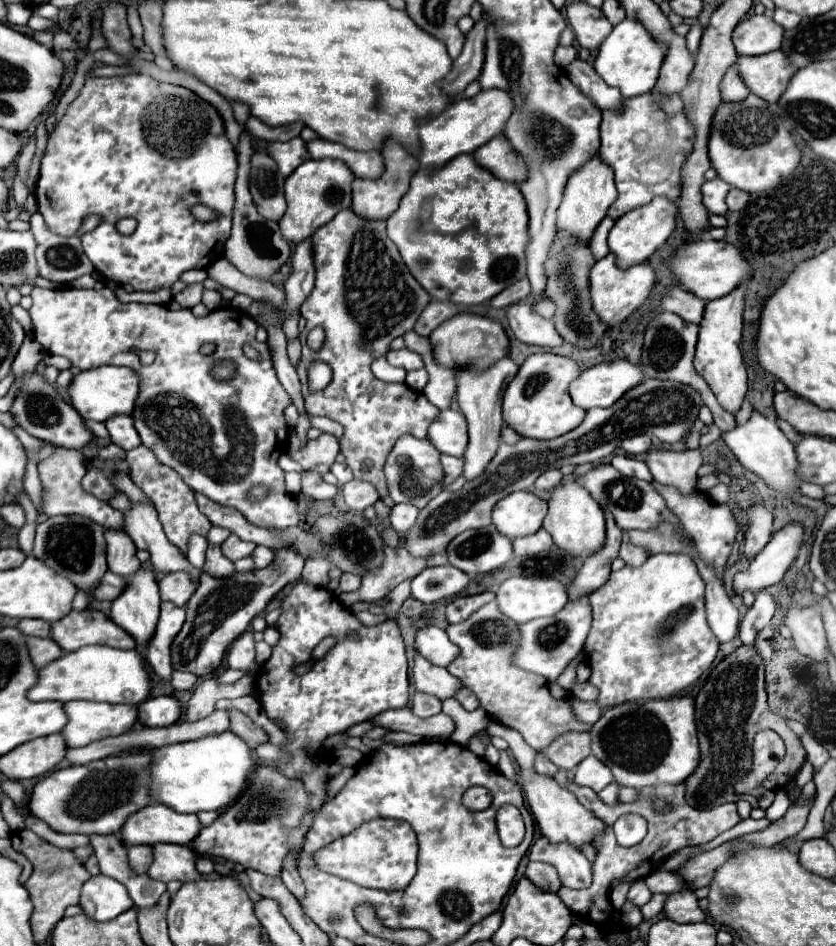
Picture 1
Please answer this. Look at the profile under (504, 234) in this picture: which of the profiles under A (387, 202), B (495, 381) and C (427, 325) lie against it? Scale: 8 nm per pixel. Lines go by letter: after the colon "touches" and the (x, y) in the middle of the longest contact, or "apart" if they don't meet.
A: touches (403, 194)
B: apart
C: touches (449, 302)

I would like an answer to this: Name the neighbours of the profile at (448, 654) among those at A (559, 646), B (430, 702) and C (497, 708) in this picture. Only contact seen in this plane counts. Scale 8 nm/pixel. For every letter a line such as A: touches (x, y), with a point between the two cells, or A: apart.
A: apart
B: apart
C: touches (454, 644)

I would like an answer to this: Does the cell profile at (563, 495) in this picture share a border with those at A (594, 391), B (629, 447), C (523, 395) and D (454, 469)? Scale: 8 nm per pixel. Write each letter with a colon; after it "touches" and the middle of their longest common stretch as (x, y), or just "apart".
A: apart
B: apart
C: apart
D: apart

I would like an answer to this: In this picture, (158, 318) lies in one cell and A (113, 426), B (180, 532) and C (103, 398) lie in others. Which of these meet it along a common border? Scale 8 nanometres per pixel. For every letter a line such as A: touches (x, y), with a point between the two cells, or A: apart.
A: touches (136, 429)
B: touches (169, 467)
C: touches (121, 366)

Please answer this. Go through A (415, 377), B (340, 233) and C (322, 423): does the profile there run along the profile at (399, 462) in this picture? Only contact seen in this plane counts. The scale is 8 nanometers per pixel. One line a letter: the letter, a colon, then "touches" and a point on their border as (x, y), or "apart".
A: apart
B: touches (390, 452)
C: apart

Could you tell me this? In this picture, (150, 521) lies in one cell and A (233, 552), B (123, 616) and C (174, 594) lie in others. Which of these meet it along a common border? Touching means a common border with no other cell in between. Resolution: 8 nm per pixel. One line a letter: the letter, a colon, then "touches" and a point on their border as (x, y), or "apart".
A: apart
B: touches (153, 571)
C: touches (181, 571)

